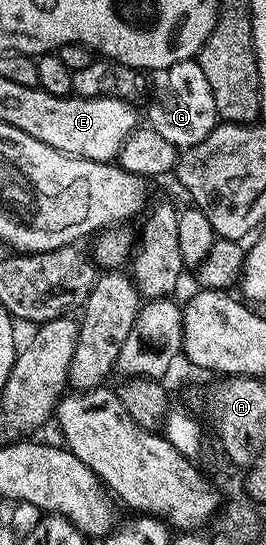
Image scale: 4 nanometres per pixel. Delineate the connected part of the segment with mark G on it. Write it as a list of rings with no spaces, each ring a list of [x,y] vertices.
[[[197,59],[175,63],[167,69],[166,76],[168,90],[149,108],[147,123],[156,133],[161,134],[166,142],[170,142],[178,150],[183,150],[204,141],[216,128],[220,119],[210,82],[207,81]]]

